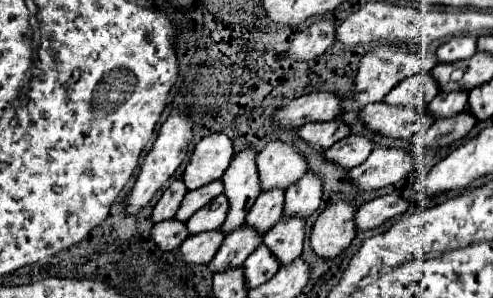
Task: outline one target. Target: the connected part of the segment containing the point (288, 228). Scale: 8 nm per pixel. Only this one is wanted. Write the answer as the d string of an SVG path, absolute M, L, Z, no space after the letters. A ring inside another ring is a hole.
M280 219L274 229L264 235L264 245L274 251L280 267L290 265L294 259L302 255L302 241L304 241L304 221L294 219Z

